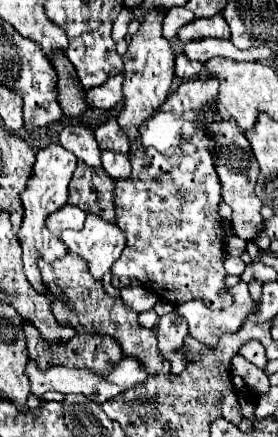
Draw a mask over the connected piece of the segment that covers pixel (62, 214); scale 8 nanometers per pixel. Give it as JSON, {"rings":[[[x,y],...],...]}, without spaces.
{"rings":[[[65,204],[57,212],[49,214],[49,220],[45,220],[45,226],[49,228],[49,232],[59,236],[63,230],[75,230],[75,232],[81,230],[83,222],[85,222],[85,212],[77,206]]]}

